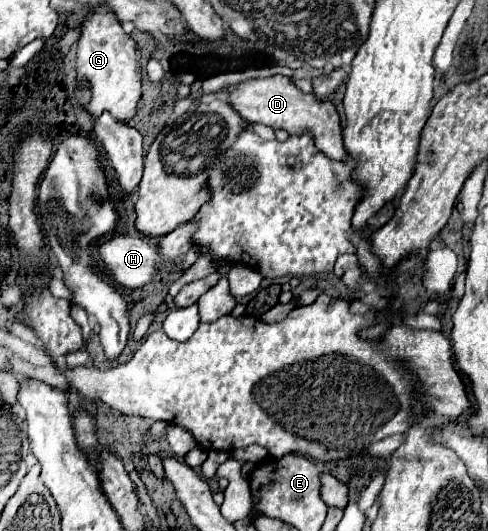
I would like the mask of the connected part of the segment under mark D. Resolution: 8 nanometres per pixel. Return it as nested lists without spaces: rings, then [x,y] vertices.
[[[270,75],[270,77],[256,77],[242,81],[238,85],[230,85],[222,89],[222,97],[230,103],[230,107],[246,121],[246,123],[262,123],[274,129],[286,129],[290,135],[298,131],[310,129],[316,139],[316,147],[336,159],[346,161],[348,153],[342,143],[342,121],[336,113],[336,107],[330,99],[316,99],[314,95],[302,93],[290,79],[284,75]]]

